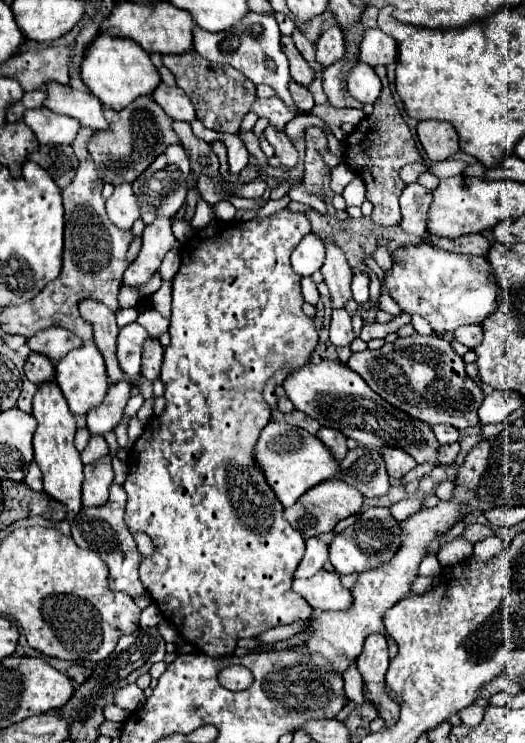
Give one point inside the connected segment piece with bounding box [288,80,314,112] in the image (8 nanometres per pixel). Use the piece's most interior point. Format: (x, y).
(300, 95)

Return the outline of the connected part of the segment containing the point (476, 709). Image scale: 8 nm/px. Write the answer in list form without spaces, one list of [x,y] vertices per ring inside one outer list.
[[[472,704],[472,706],[466,706],[460,710],[460,720],[464,726],[476,726],[484,716],[484,708],[478,706],[478,704]]]

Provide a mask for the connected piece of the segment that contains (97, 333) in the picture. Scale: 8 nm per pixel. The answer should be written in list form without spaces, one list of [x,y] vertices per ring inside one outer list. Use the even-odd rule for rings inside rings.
[[[86,298],[78,304],[78,310],[86,322],[92,324],[94,328],[94,344],[98,346],[100,354],[104,356],[106,372],[110,382],[118,380],[128,380],[128,376],[120,370],[118,360],[116,360],[116,336],[118,336],[118,326],[116,326],[116,312],[100,304],[98,300]]]

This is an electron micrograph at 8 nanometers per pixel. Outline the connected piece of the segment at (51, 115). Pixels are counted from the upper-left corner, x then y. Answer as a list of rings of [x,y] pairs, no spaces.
[[[32,108],[24,112],[22,120],[36,134],[40,144],[72,144],[80,128],[78,120],[56,114],[48,108]]]

